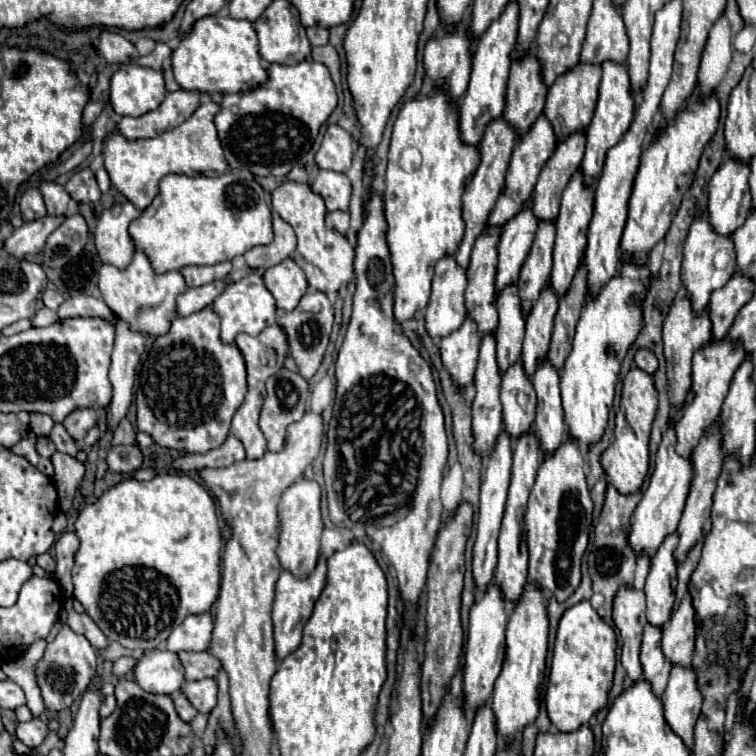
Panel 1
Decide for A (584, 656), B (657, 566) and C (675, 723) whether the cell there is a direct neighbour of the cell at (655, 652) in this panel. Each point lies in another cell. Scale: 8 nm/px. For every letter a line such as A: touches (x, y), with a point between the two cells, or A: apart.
A: apart
B: touches (653, 624)
C: touches (667, 680)

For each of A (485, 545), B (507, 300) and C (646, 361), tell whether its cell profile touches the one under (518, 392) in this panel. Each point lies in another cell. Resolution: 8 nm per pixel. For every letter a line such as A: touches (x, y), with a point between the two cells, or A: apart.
A: touches (508, 434)
B: touches (509, 366)
C: apart

